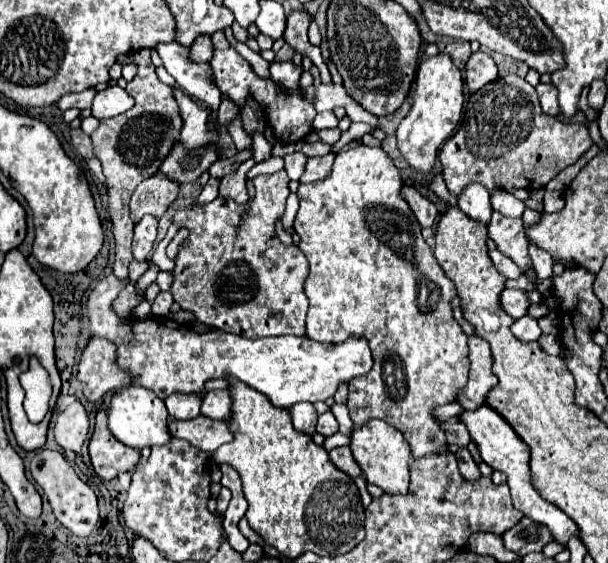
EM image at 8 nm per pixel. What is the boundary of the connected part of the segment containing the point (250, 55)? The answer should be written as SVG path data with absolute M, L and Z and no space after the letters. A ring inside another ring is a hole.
M229 28L225 30L225 36L229 38L229 42L235 46L235 50L249 62L249 66L253 68L253 72L259 76L259 78L269 78L269 62L265 62L257 52L253 52L249 46L245 46L245 44L241 44L241 42L237 42L237 40L233 40L233 36L231 36L231 32L229 32Z

